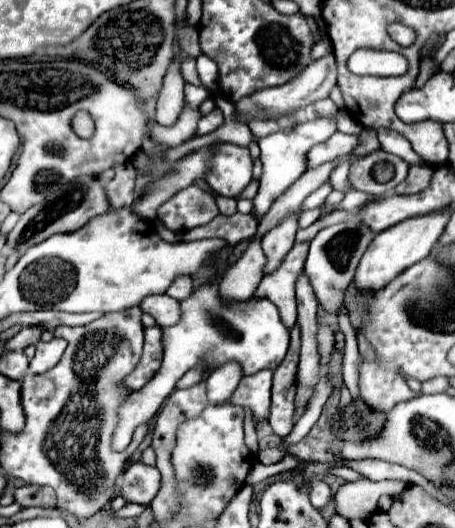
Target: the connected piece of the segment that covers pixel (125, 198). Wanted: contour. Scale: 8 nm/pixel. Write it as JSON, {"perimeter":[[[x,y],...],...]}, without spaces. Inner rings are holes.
{"perimeter":[[[119,163],[113,165],[115,177],[107,183],[107,197],[111,203],[111,209],[121,209],[133,203],[133,187],[135,187],[135,167],[131,163]]]}

